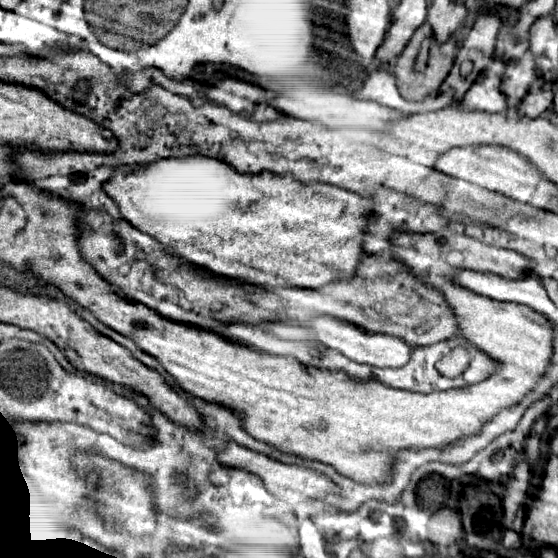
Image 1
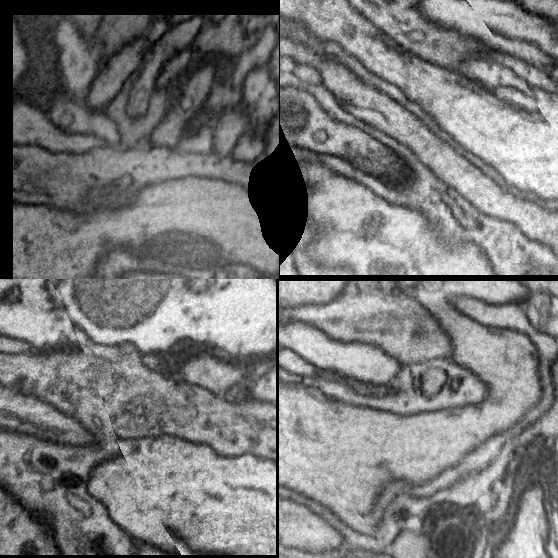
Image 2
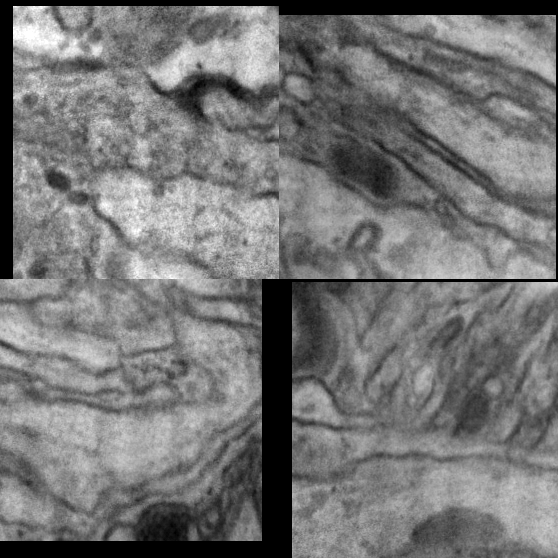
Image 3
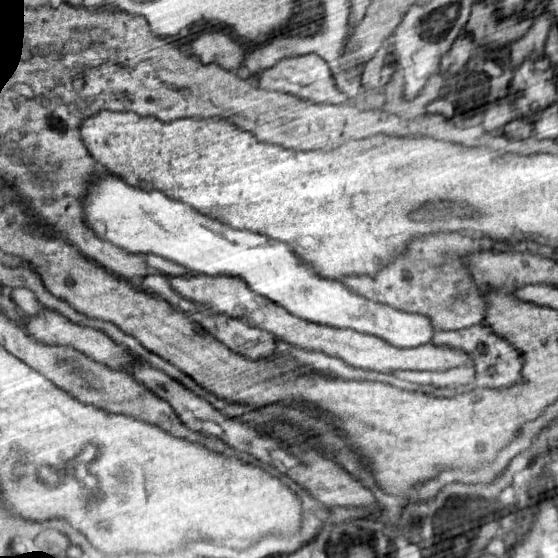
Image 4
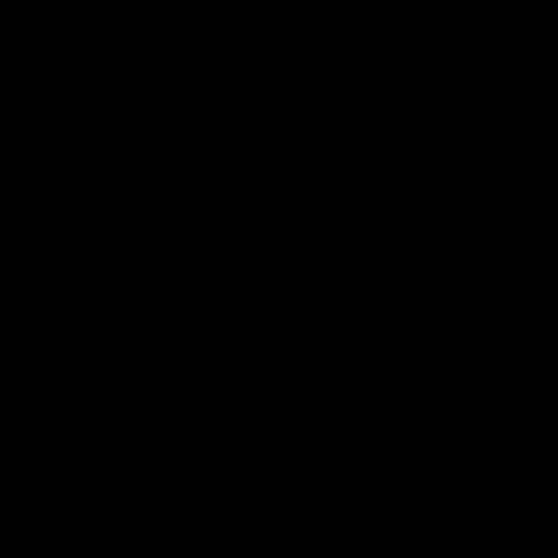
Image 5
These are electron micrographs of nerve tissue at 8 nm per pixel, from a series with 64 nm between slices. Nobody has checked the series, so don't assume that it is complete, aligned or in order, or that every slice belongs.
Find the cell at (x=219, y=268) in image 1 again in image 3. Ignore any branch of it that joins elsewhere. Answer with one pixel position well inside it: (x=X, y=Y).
(x=329, y=538)

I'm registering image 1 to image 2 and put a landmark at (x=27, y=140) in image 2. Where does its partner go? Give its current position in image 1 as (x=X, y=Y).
(x=308, y=112)

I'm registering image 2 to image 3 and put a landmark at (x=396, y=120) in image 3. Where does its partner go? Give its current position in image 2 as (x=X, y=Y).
(x=406, y=111)

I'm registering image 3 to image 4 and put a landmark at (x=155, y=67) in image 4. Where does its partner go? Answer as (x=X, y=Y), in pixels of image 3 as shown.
(x=156, y=120)

